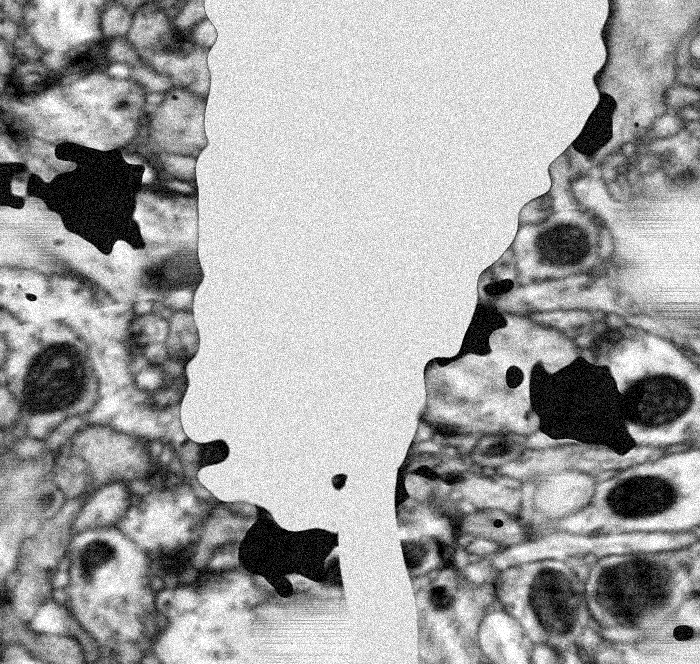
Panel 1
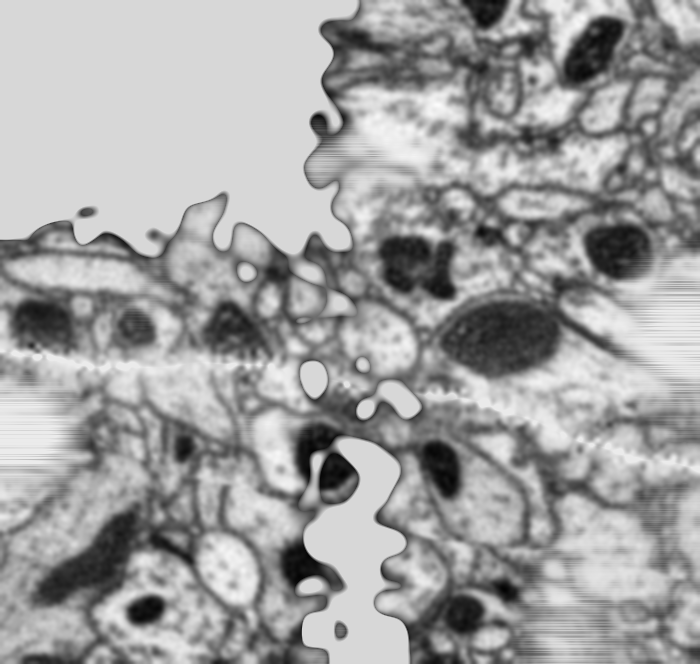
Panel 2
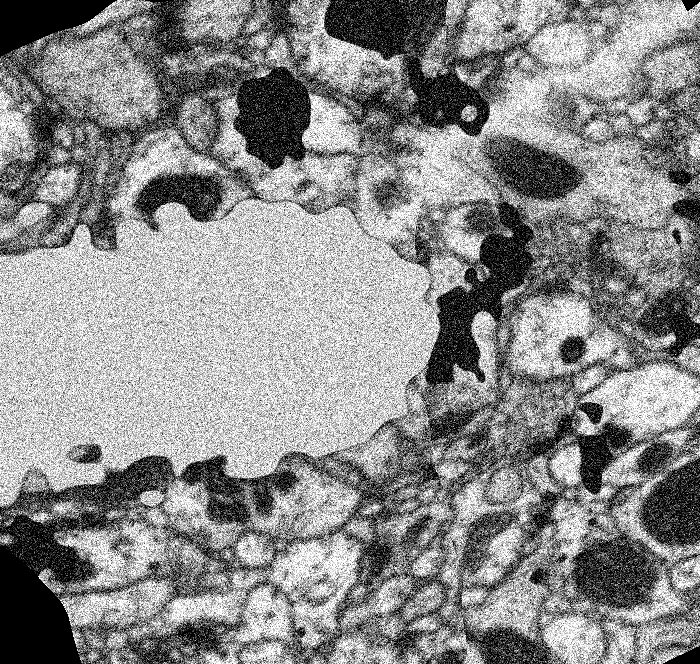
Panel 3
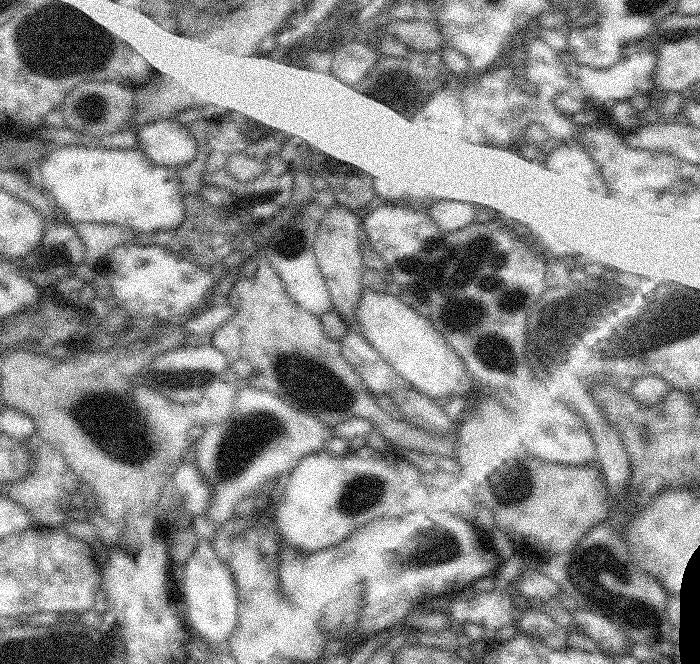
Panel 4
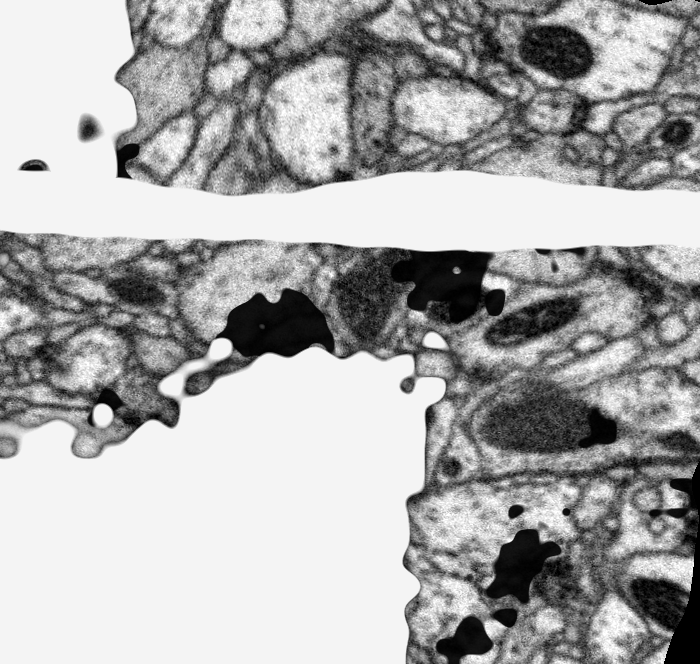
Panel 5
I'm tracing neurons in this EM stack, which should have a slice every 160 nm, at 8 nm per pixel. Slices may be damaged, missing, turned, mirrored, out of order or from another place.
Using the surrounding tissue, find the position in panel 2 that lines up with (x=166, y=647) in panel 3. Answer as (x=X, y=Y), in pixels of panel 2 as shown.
(x=576, y=144)

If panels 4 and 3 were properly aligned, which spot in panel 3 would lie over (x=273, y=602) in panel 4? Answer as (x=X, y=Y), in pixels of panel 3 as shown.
(x=257, y=166)

